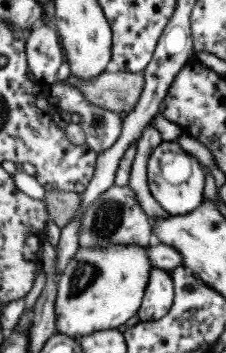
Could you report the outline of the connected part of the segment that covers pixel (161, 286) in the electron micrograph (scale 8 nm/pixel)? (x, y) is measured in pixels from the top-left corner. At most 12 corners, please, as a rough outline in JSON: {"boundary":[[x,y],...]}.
{"boundary":[[153,266],[137,312],[158,320],[175,301],[171,272]]}

